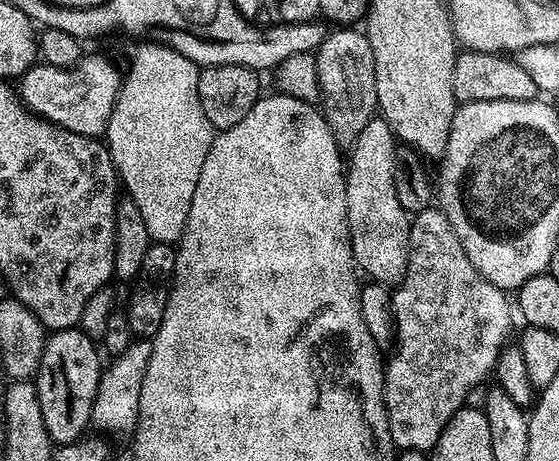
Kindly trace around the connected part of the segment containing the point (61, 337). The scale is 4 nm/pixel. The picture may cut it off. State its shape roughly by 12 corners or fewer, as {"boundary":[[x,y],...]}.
{"boundary":[[80,330],[45,338],[35,375],[54,444],[91,426],[103,361]]}

